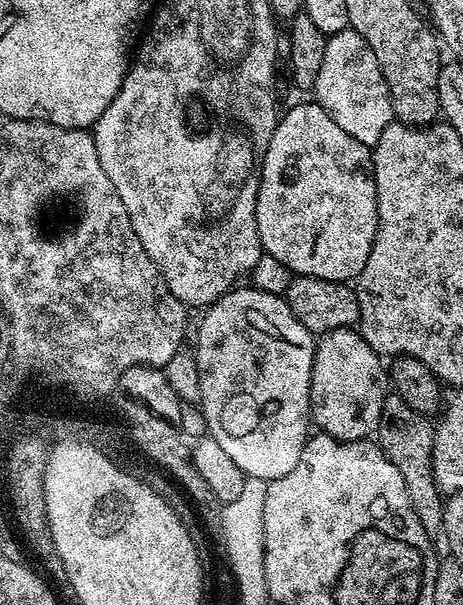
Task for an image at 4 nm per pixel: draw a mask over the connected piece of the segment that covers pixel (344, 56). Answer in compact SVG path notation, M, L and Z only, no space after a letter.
M349 27L327 36L324 60L320 62L320 75L316 75L312 96L318 106L336 119L342 130L367 147L373 147L380 135L384 135L384 127L395 120L388 83L380 71L380 63L376 63L372 47Z

